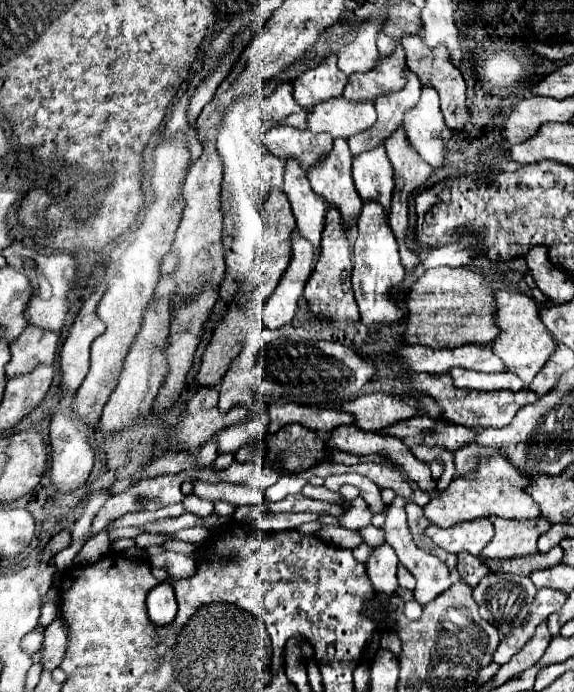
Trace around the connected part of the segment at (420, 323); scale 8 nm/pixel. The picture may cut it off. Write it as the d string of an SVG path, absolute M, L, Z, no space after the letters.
M466 267L428 269L408 289L404 305L408 309L408 329L402 339L408 345L424 347L460 347L466 343L488 343L498 335L494 325L494 299L490 283L482 273Z

